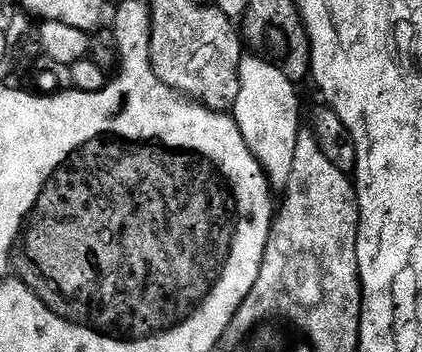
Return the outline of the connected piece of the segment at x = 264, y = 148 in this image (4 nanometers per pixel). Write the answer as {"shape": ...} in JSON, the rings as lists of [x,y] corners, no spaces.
{"shape":[[[242,56],[239,67],[239,95],[237,102],[232,107],[231,116],[236,121],[247,147],[253,152],[261,168],[265,170],[270,186],[277,191],[284,190],[291,179],[291,171],[295,163],[297,136],[303,132],[301,105],[297,102],[297,89],[298,86],[290,81],[287,75],[283,75],[283,71],[279,71],[270,61],[265,60],[264,56]]]}

